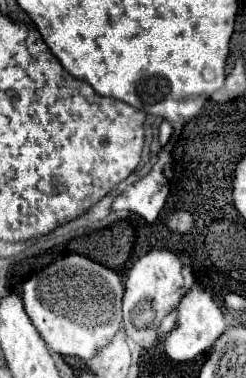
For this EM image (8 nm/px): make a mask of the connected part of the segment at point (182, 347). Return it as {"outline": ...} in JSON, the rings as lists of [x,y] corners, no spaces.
{"outline":[[[194,285],[190,289],[190,293],[180,301],[180,307],[178,307],[178,321],[174,325],[174,329],[164,337],[162,341],[162,347],[166,351],[166,355],[172,359],[172,361],[192,361],[196,359],[200,353],[208,351],[214,341],[228,329],[226,321],[224,321],[224,315],[218,307],[218,303],[214,301],[212,293],[202,289],[202,297],[200,297],[200,285]]]}

